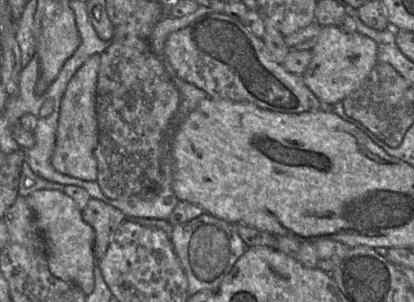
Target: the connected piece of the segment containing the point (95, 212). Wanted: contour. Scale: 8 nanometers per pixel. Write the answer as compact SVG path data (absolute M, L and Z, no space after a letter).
M90 198L81 212L83 220L94 229L93 253L98 261L106 253L112 235L126 216L119 209L95 198Z

